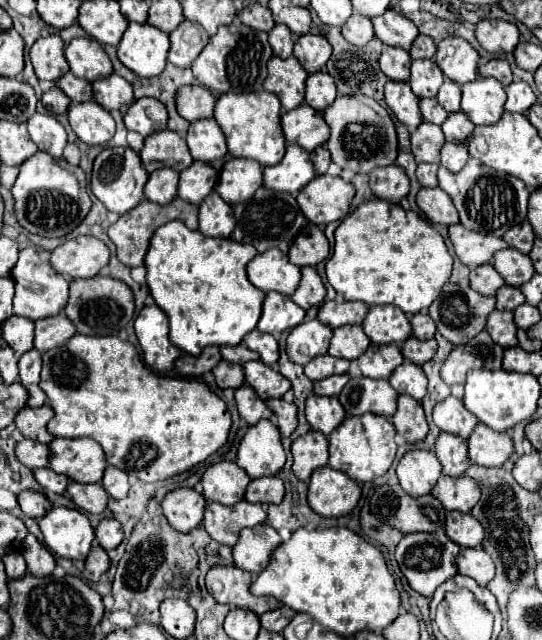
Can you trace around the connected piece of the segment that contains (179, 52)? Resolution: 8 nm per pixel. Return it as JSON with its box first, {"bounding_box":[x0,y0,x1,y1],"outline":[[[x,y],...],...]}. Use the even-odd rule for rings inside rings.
{"bounding_box":[167,20,209,68],"outline":[[[183,20],[177,30],[169,34],[171,48],[167,60],[177,68],[189,68],[189,64],[201,54],[209,36],[195,22]]]}

